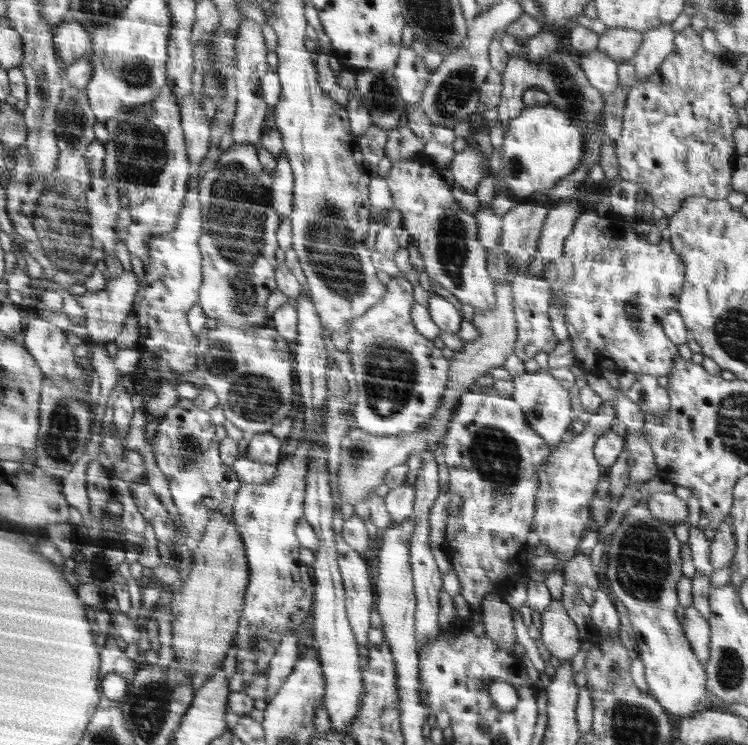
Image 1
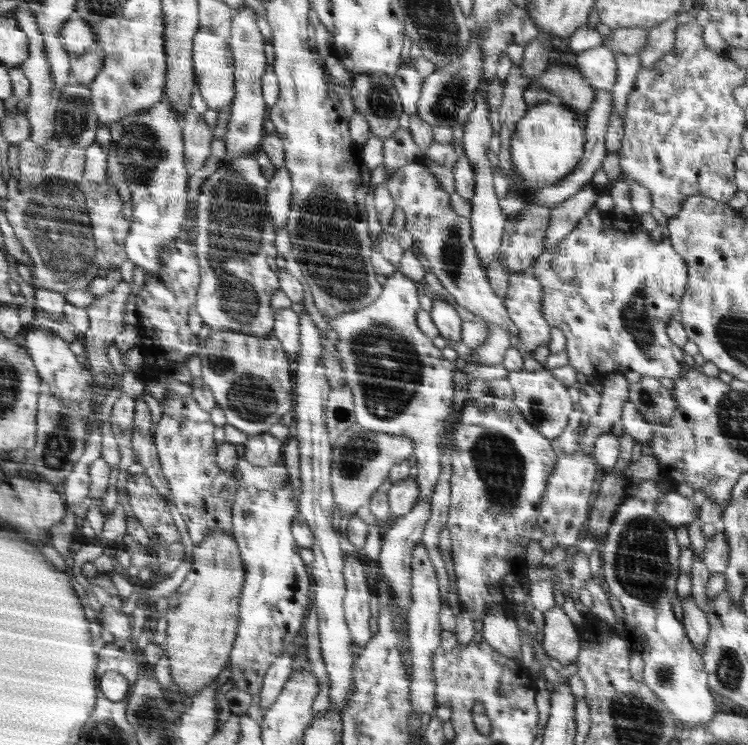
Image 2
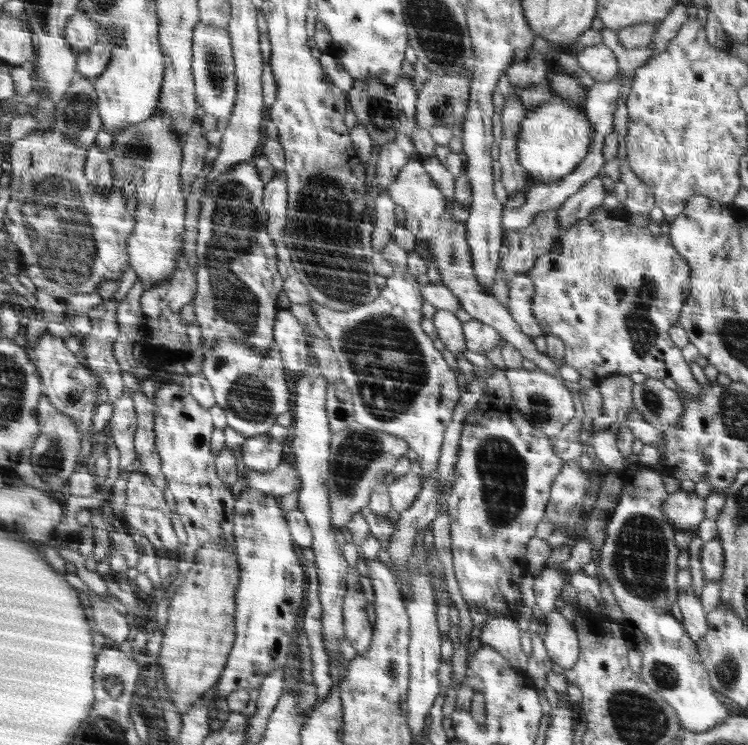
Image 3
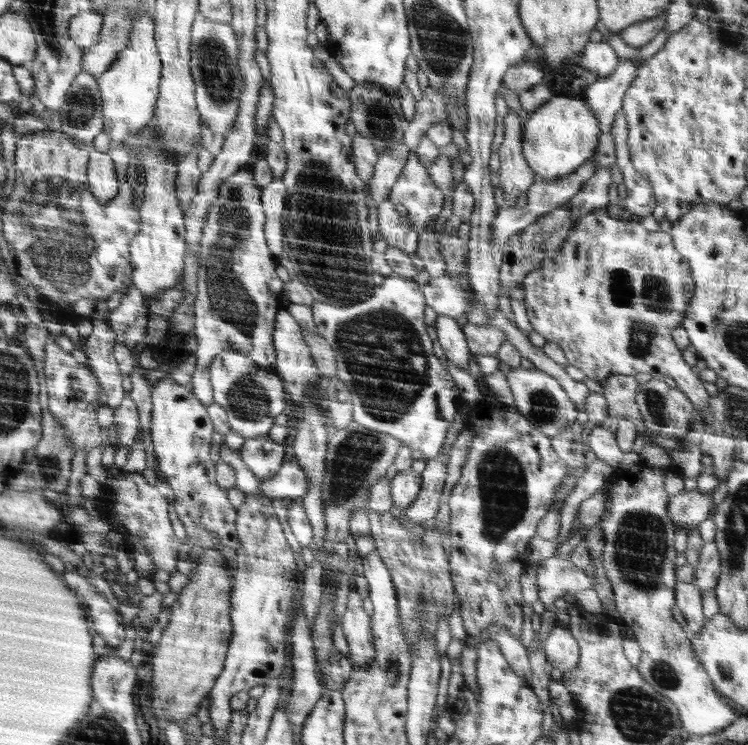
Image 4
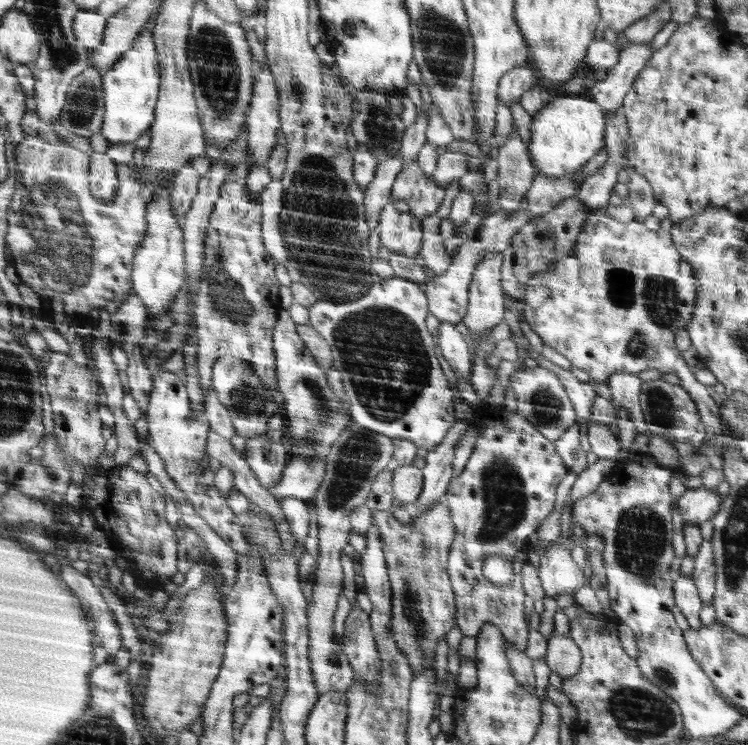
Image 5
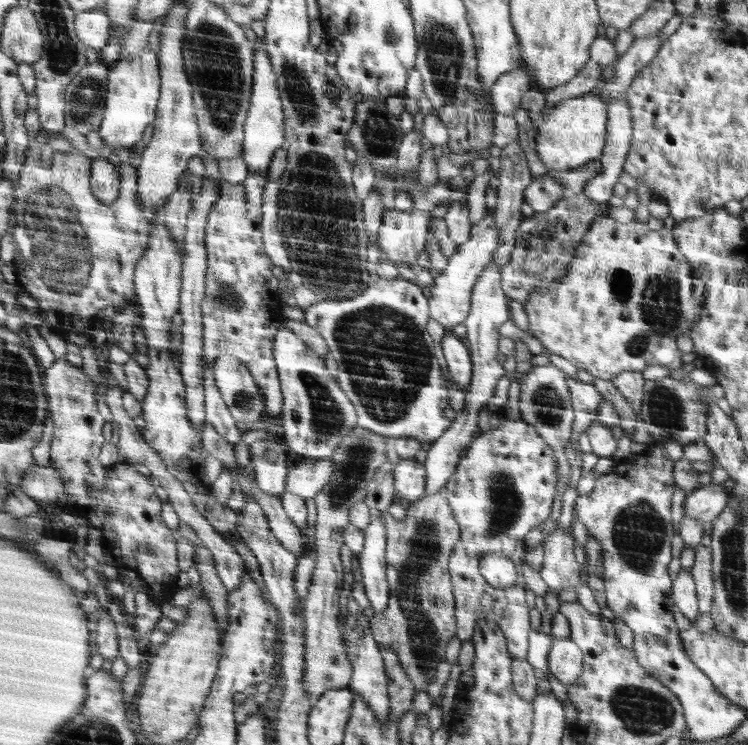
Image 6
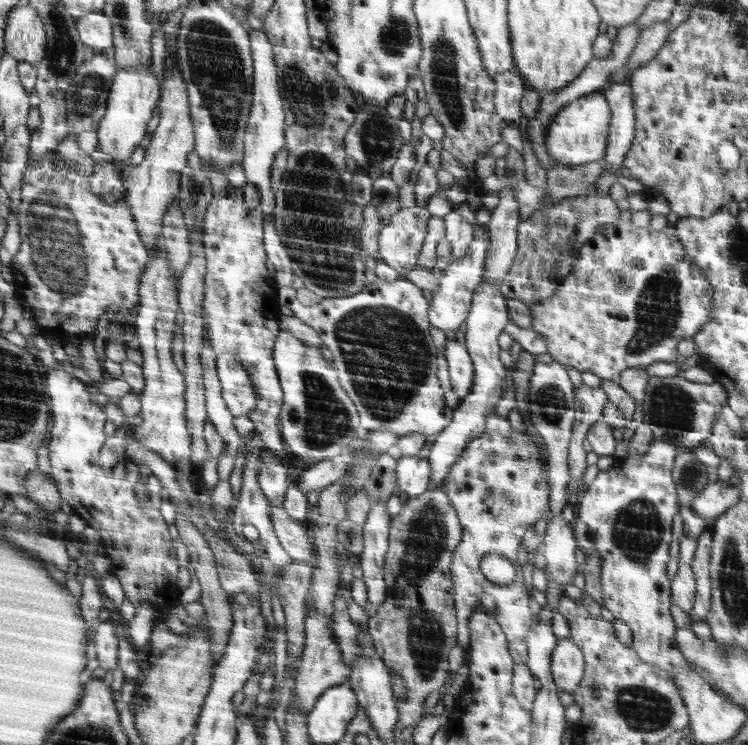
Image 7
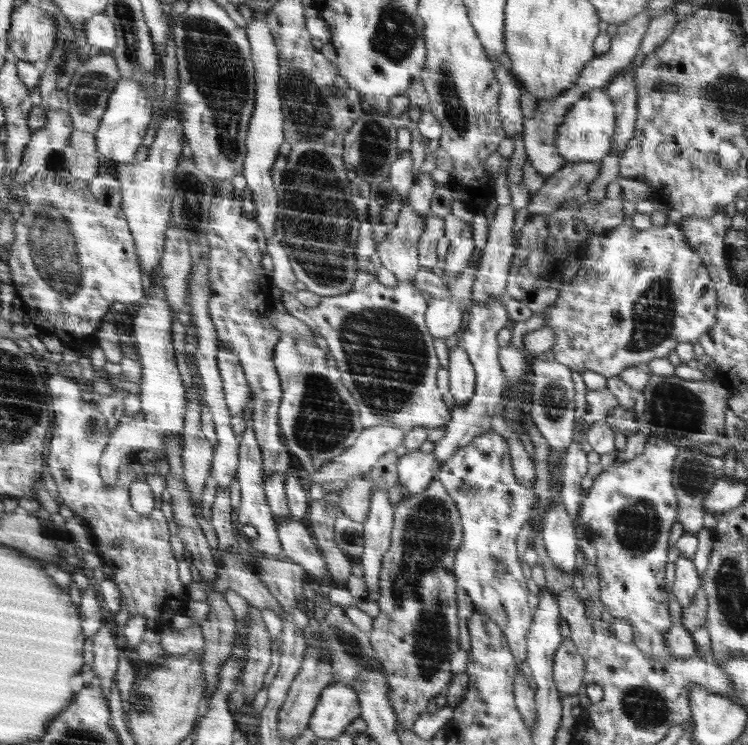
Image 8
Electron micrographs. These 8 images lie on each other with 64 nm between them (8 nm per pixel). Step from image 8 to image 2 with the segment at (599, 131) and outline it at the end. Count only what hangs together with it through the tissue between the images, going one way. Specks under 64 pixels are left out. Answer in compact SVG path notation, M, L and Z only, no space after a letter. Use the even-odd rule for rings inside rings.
M542 103L529 107L516 123L516 131L509 139L511 166L515 175L515 192L550 187L575 170L585 150L584 132L576 122L577 113L562 104Z

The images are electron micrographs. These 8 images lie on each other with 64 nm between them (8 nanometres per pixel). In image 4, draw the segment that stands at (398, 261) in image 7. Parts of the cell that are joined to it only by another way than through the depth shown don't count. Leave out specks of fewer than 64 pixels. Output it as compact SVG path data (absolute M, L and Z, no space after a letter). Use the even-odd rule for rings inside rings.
M389 199L378 207L378 228L387 242L387 246L395 246L412 257L416 254L419 234L412 228L408 216L400 218L395 204Z

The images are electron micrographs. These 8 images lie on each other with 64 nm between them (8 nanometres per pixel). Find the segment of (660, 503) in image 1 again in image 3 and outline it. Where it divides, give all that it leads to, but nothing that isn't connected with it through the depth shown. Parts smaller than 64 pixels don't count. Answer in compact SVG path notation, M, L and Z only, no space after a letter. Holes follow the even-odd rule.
M680 490L670 494L662 503L662 510L674 528L689 531L697 528L704 519L706 502L695 492Z

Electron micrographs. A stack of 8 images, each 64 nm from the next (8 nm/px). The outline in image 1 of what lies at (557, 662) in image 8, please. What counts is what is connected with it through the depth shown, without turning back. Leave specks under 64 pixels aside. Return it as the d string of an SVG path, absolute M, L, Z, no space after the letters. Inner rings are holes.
M552 599L548 608L540 615L541 642L560 662L572 661L572 658L578 653L583 639L577 630L576 622L566 612L562 600Z

